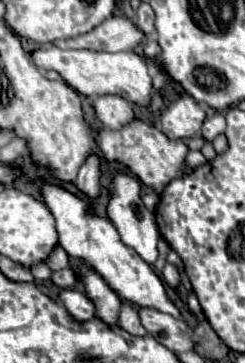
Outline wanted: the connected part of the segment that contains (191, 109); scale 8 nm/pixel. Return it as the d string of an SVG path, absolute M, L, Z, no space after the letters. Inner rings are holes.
M182 94L178 100L170 102L166 110L162 110L160 124L168 138L194 138L200 134L204 118L206 110L192 96Z

